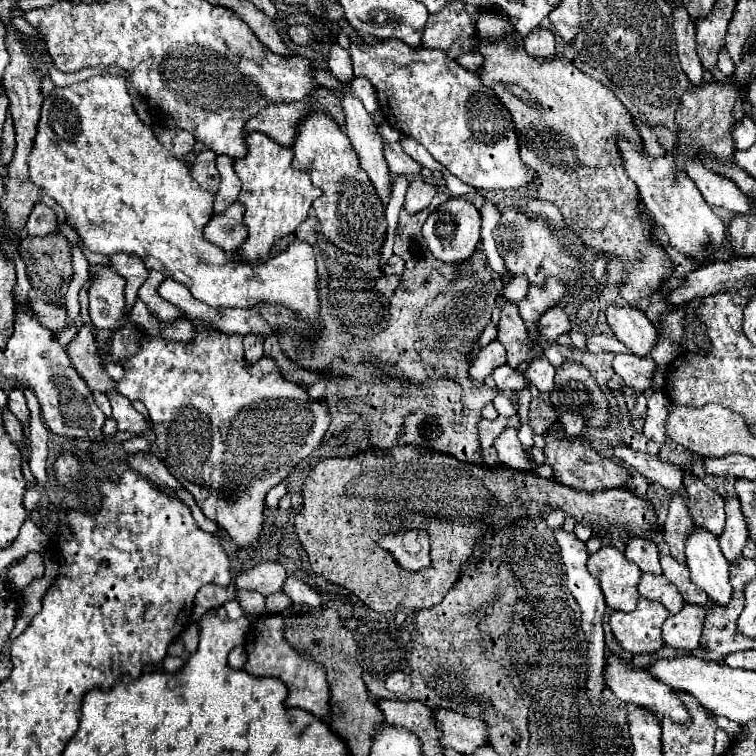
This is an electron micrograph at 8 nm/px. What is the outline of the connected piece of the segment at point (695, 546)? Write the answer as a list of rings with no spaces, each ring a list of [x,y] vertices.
[[[695,525],[685,541],[685,557],[685,563],[691,571],[691,581],[713,601],[723,605],[729,603],[729,565],[721,553],[719,539],[705,527]]]

